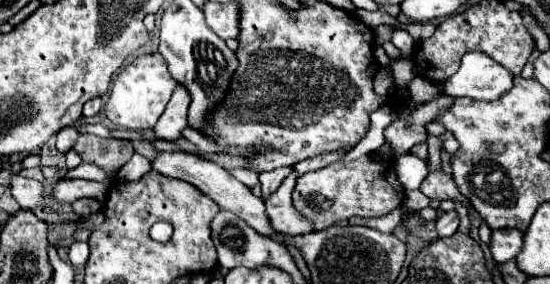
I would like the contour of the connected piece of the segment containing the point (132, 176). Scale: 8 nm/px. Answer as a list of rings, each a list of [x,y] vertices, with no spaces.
[[[134,154],[134,156],[120,168],[118,180],[138,180],[138,178],[142,178],[148,170],[150,170],[150,160],[144,158],[144,156],[140,156],[140,154]]]

